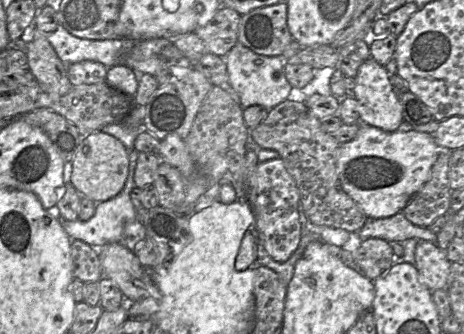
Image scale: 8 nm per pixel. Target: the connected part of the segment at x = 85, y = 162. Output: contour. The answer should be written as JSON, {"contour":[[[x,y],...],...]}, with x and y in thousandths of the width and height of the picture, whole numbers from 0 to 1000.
{"contour":[[[207,392],[175,413],[153,482],[151,548],[177,587],[205,608],[246,593],[265,566],[276,530],[276,449],[252,413]]]}

